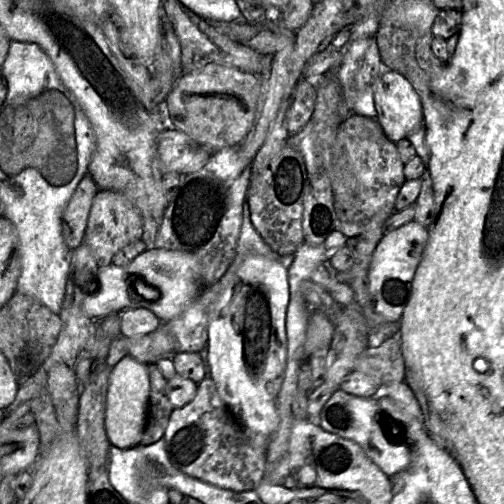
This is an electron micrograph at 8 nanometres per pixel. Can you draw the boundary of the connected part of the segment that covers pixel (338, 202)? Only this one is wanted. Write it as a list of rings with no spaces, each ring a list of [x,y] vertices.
[[[351,113],[341,124],[337,140],[343,147],[346,172],[334,196],[336,230],[347,238],[358,238],[375,214],[396,211],[395,202],[406,181],[405,163],[400,159],[396,143],[387,138],[377,118]]]

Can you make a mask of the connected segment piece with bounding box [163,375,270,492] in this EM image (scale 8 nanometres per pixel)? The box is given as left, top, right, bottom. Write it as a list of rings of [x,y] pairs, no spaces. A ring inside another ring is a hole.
[[[209,375],[197,384],[197,392],[191,402],[172,410],[163,439],[166,454],[174,467],[193,478],[217,487],[236,492],[255,491],[265,474],[270,438],[261,434],[249,435],[244,430],[220,398],[215,383]]]

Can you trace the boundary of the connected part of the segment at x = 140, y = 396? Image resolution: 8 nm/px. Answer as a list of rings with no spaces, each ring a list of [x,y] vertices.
[[[126,355],[110,370],[104,422],[111,445],[129,449],[139,444],[145,427],[149,395],[150,382],[146,364]]]

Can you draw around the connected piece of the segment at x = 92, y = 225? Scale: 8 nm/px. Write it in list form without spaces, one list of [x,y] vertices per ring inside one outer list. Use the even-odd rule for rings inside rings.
[[[99,190],[96,193],[89,213],[84,241],[90,247],[99,268],[110,265],[120,249],[141,240],[142,234],[142,217],[123,194],[109,190]]]

